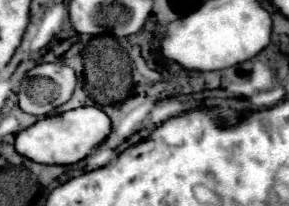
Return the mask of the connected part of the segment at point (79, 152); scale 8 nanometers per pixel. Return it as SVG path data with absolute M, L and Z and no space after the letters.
M84 106L62 116L48 116L32 124L30 128L22 130L16 136L16 150L18 154L38 162L38 164L76 164L84 160L88 154L98 150L98 146L110 136L112 122L98 106Z

